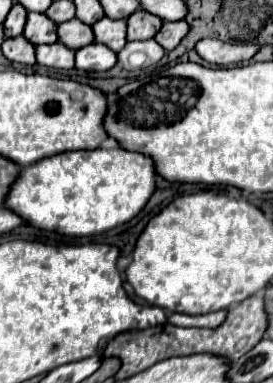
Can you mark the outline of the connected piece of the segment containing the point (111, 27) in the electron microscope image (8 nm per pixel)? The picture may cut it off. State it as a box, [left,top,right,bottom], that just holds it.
[93,17,127,51]

